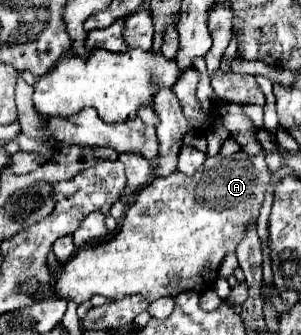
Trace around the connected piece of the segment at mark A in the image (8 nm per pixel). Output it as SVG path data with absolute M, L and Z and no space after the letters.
M238 152L234 156L212 156L212 158L206 158L206 162L202 164L202 168L198 170L198 174L194 176L184 176L184 174L170 174L166 178L158 178L154 180L152 184L144 186L144 190L136 196L134 204L128 208L126 216L122 218L120 222L120 230L108 240L108 242L102 242L102 244L90 244L90 246L84 246L80 248L70 260L62 262L60 270L56 270L54 274L50 272L50 296L56 296L56 298L62 298L66 302L84 302L84 300L90 300L94 294L100 294L100 296L106 296L110 300L118 300L118 298L124 298L124 296L132 296L132 294L142 294L148 302L152 302L154 298L162 298L162 296L178 296L180 292L186 292L186 290L192 290L192 292L198 292L198 294L204 294L212 284L214 280L218 278L218 266L222 262L222 258L228 254L228 252L234 252L236 246L240 244L242 236L244 236L244 230L246 230L246 224L250 220L256 220L258 218L258 212L260 212L260 206L262 206L262 200L264 200L264 192L266 192L266 184L270 182L272 178L272 172L266 168L266 160L264 156L248 156L246 152Z

